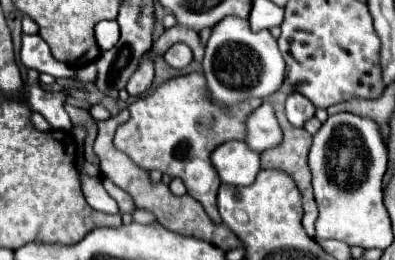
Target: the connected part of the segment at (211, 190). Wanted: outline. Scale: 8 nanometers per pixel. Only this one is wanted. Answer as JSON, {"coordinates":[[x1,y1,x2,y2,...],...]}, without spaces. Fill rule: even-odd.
{"coordinates":[[200,73,176,77,162,83,156,91,128,105,132,117,116,131,114,147,126,153,140,169,156,169,172,179,182,179,190,195,202,203,204,211,214,219,214,223,220,223,220,215,216,209,220,179,212,169,210,153,216,145,222,145,224,141,244,137,244,119,262,103,262,99,246,99,224,109,216,105,208,97,208,93,210,91,206,87,206,79]]}

